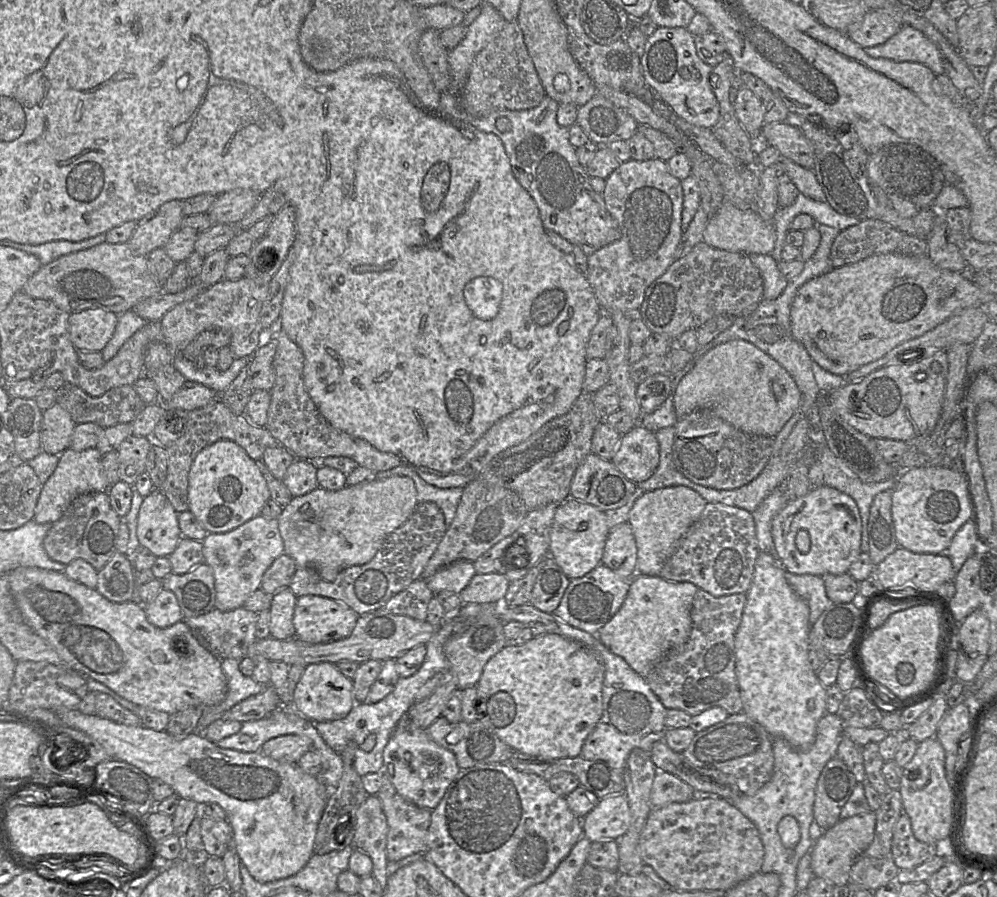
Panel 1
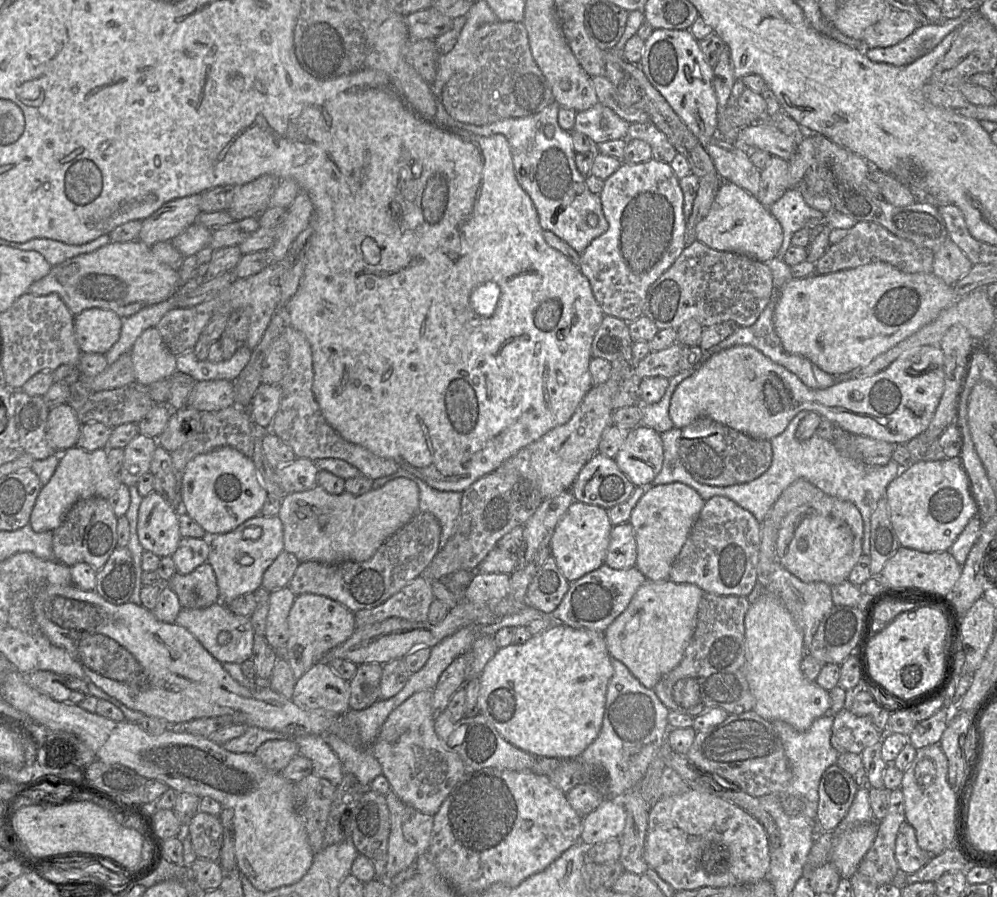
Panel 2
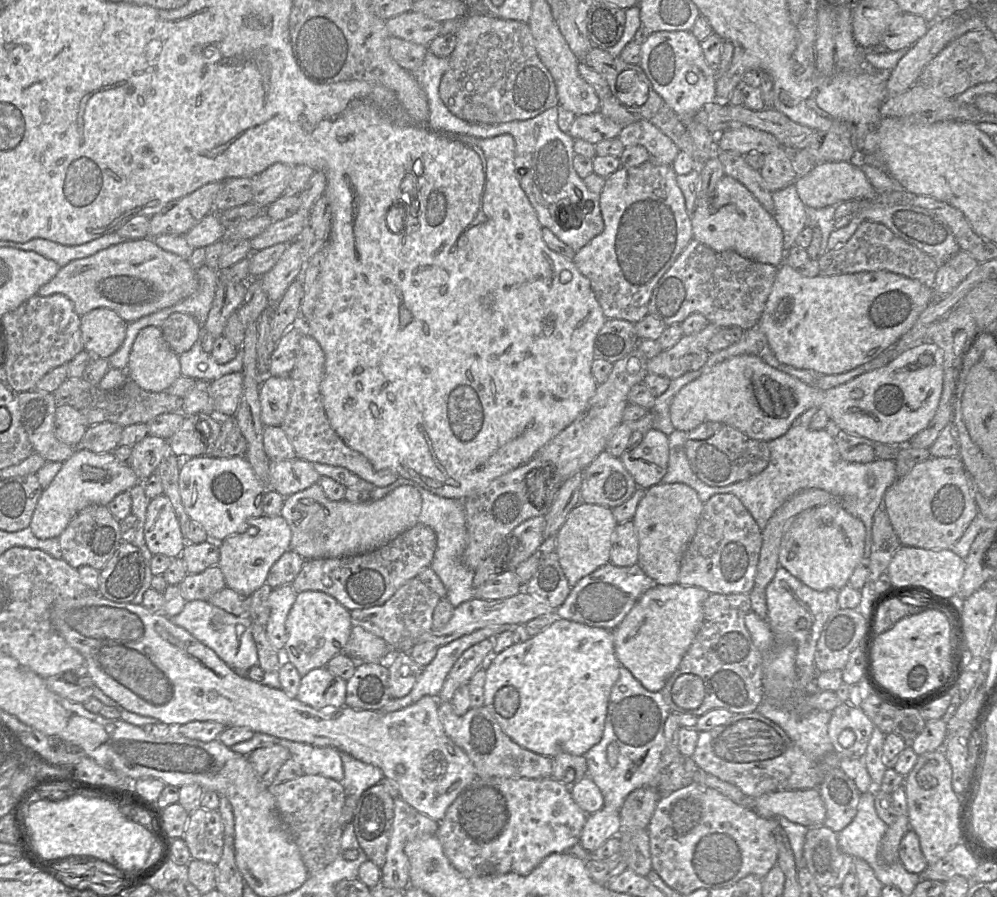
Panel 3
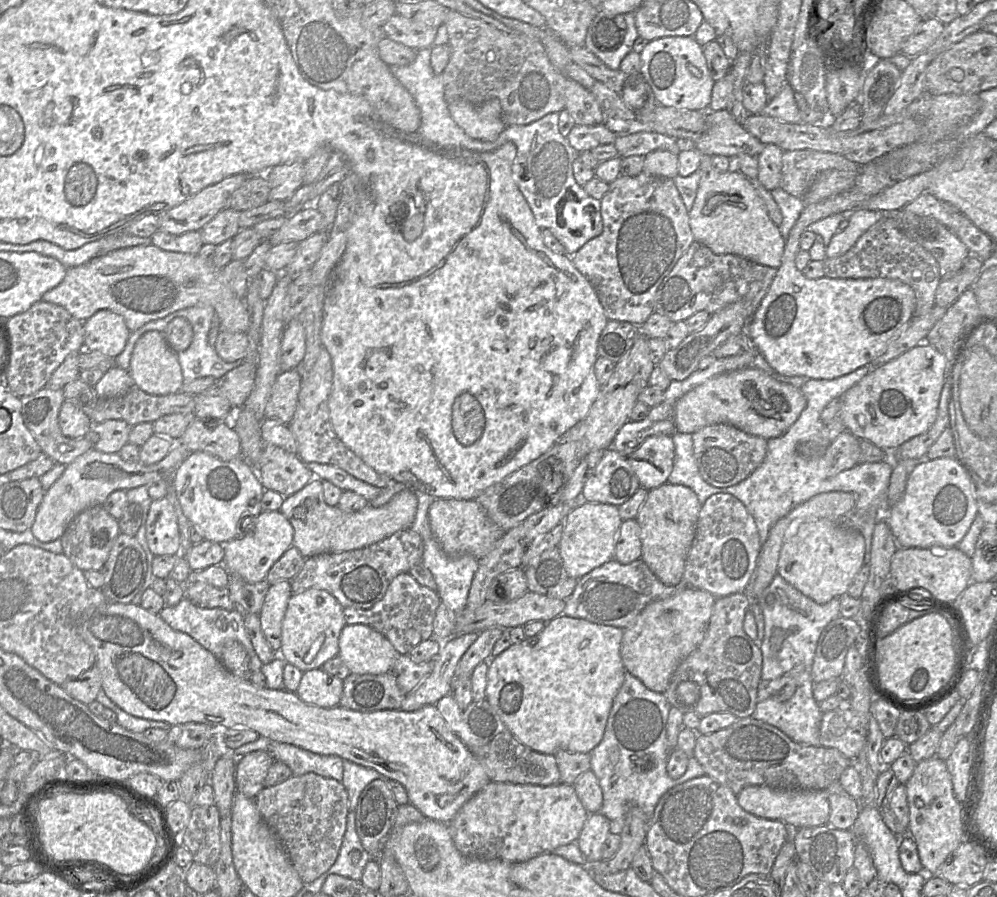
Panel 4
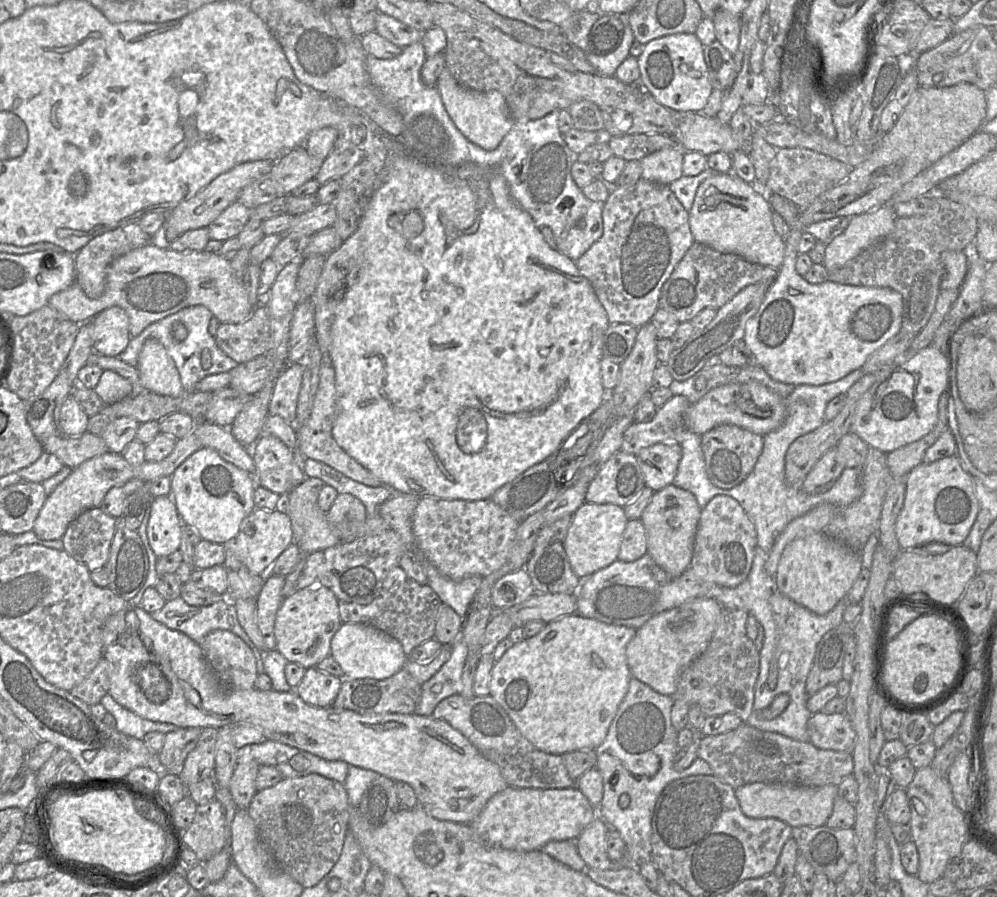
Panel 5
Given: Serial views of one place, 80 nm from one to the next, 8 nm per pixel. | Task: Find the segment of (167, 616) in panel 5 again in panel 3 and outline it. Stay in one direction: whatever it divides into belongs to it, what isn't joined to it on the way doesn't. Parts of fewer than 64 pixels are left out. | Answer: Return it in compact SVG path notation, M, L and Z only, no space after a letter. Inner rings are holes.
M194 600L185 603L183 610L170 621L187 630L197 640L212 649L235 673L247 677L250 667L259 665L255 642L252 636L252 621L247 615L235 616L208 601Z

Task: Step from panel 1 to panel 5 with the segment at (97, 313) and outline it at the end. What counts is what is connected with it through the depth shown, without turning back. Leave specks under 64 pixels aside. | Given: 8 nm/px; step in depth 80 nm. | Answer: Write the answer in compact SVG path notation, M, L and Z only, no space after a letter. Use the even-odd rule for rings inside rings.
M112 306L94 316L91 321L94 352L118 357L128 346L131 336L129 318L124 309Z

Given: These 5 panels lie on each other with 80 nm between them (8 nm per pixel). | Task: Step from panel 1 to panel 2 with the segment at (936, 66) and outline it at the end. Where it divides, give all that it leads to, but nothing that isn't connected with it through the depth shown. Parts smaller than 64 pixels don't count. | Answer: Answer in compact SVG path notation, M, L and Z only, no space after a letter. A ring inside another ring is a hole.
M964 11L954 19L938 24L920 24L907 38L886 48L866 49L865 55L876 63L904 66L932 51L950 32L959 28L978 11Z

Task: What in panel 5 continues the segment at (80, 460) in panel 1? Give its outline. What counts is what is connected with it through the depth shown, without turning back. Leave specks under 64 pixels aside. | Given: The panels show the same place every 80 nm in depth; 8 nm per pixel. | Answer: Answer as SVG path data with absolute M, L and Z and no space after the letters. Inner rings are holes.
M191 432L185 437L177 439L173 451L159 462L145 461L139 466L132 466L122 455L112 452L107 452L88 459L78 467L74 468L70 475L47 496L46 501L35 520L33 531L37 537L42 540L61 539L65 534L68 525L83 511L99 507L106 493L112 487L123 487L125 483L132 479L153 482L160 477L171 477L179 465L202 447L201 442Z

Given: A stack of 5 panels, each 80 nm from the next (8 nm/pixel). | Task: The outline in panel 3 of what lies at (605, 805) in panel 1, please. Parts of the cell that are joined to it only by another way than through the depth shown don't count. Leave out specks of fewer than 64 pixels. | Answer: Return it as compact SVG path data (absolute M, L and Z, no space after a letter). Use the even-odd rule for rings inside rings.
M603 807L593 814L588 814L579 844L589 853L593 853L608 839L617 836L619 830L620 812Z

